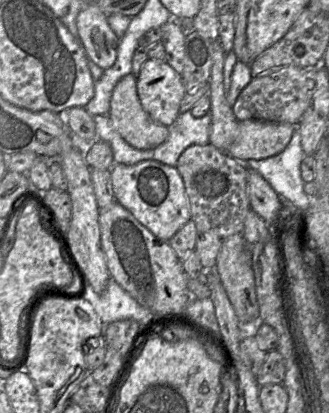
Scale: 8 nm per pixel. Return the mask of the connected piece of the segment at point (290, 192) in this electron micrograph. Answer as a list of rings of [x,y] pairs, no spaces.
[[[297,127],[281,153],[266,159],[240,162],[260,173],[282,200],[288,200],[297,209],[306,211],[311,197],[305,194],[305,182],[301,177],[300,166],[304,156],[301,134]]]

